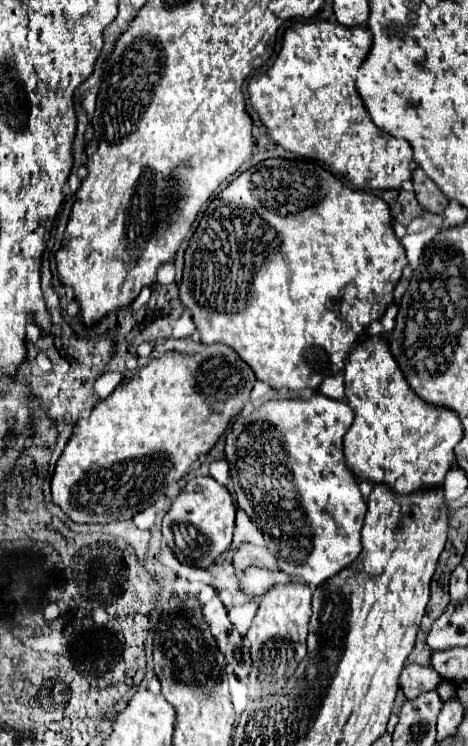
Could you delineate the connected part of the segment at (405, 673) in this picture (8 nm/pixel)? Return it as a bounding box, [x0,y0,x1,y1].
[400,665,442,699]

